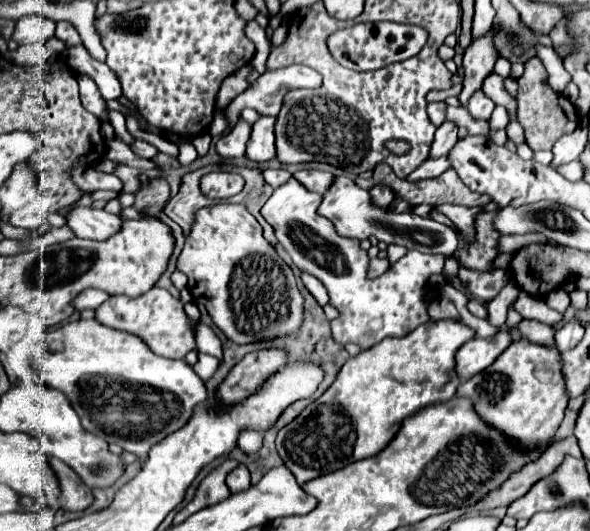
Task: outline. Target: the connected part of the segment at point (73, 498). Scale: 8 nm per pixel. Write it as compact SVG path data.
M49 459L51 467L55 469L61 485L61 507L67 511L85 511L93 503L91 489L79 479L79 475L63 465L63 461Z

